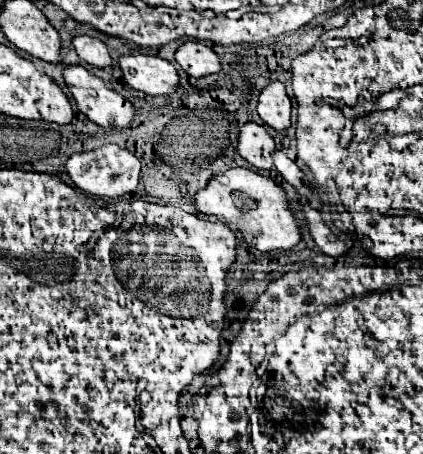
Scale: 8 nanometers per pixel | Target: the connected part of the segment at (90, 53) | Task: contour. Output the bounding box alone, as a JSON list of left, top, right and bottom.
[73,35,111,67]

